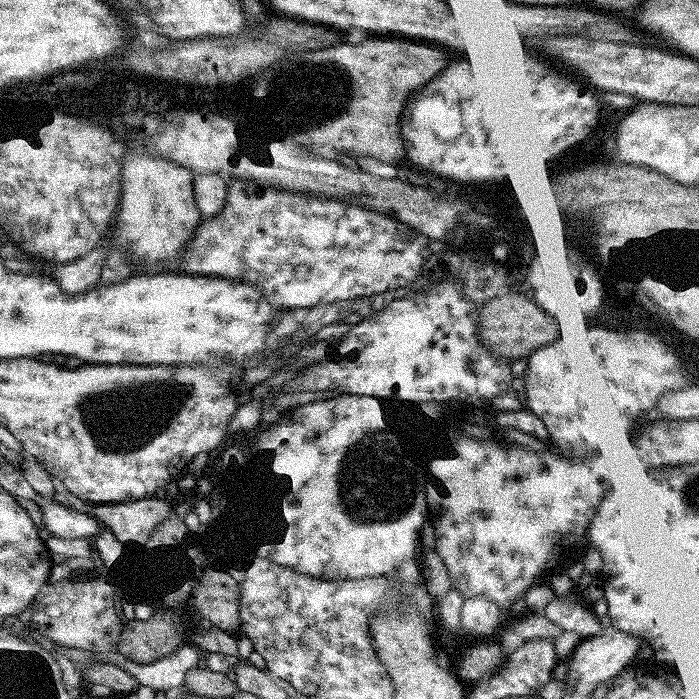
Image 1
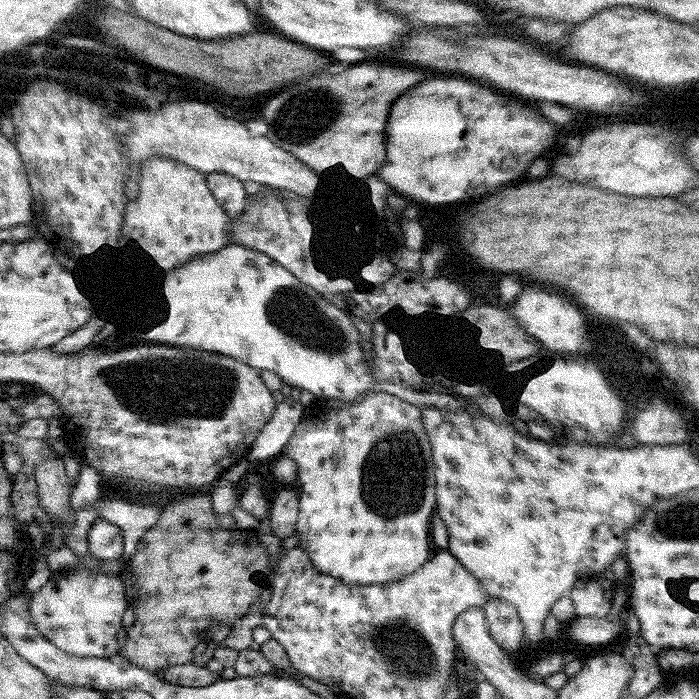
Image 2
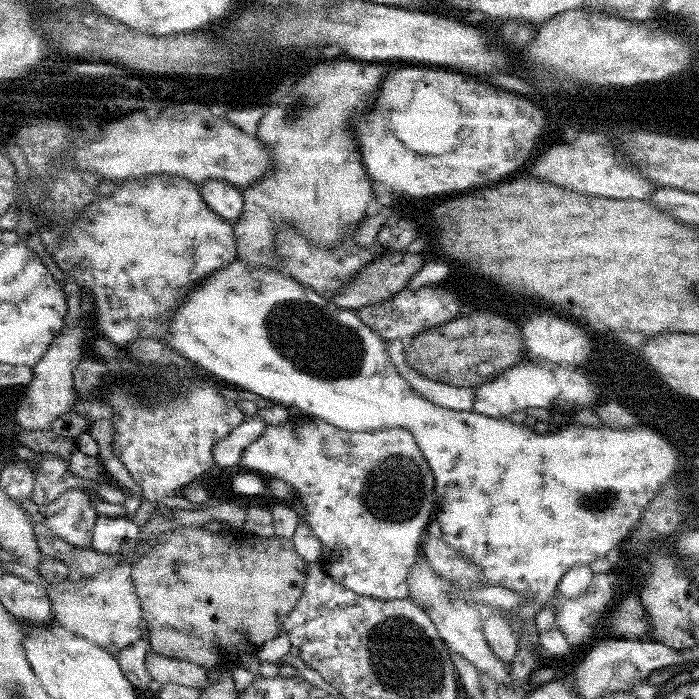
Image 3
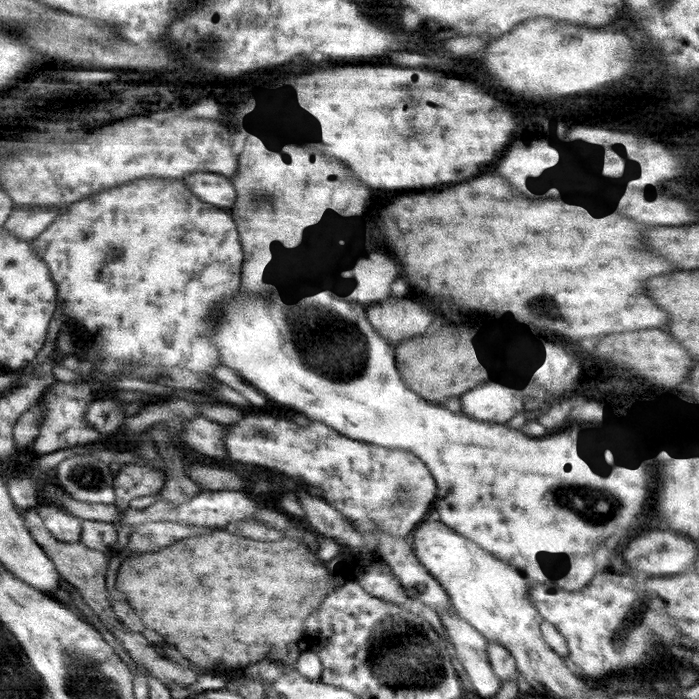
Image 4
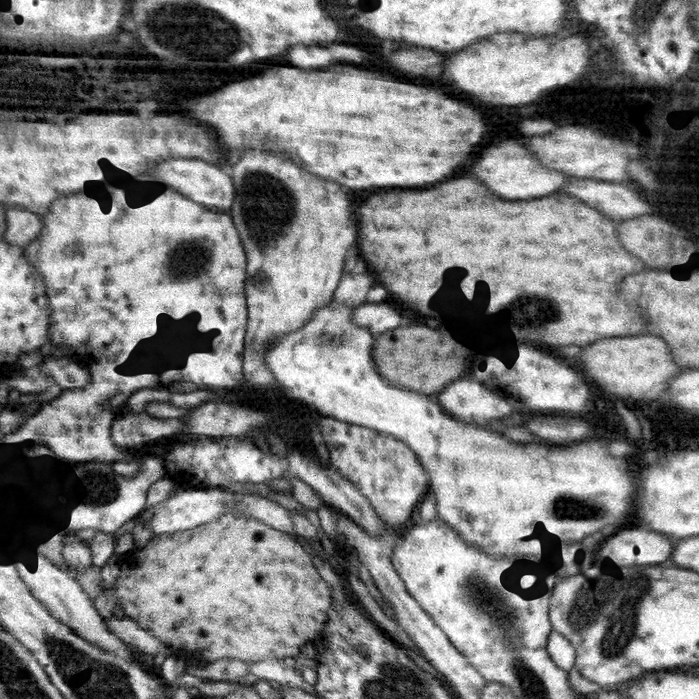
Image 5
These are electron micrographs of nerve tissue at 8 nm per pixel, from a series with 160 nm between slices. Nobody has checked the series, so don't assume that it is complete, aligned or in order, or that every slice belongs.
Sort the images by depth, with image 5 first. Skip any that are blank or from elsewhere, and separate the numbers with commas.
5, 4, 3, 2, 1

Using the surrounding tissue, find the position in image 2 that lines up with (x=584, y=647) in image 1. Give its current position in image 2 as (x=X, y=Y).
(x=612, y=642)

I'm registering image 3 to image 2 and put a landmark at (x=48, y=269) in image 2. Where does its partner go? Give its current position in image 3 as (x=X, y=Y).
(x=29, y=260)

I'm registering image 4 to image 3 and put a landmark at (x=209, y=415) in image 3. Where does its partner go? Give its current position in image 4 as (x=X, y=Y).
(x=213, y=414)

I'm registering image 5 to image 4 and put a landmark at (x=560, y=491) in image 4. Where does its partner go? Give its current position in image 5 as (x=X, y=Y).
(x=564, y=496)

